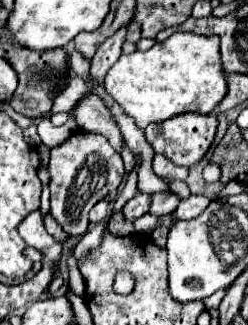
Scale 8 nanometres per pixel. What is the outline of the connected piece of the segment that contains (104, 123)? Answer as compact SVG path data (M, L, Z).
M97 94L89 96L89 100L85 100L85 104L77 104L77 112L73 112L73 114L77 118L79 128L103 134L109 140L109 144L115 148L115 152L121 152L123 136L119 132L119 126L115 122L113 114L109 112L109 108L103 104L103 100Z

